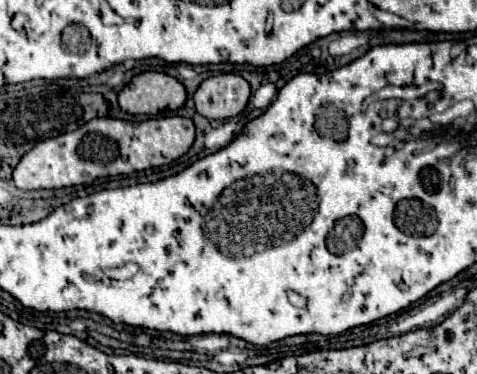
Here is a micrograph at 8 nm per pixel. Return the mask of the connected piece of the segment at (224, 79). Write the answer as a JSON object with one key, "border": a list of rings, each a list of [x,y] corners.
{"border":[[[223,73],[205,79],[195,93],[195,107],[207,119],[227,119],[239,115],[251,95],[249,83],[241,75]]]}

